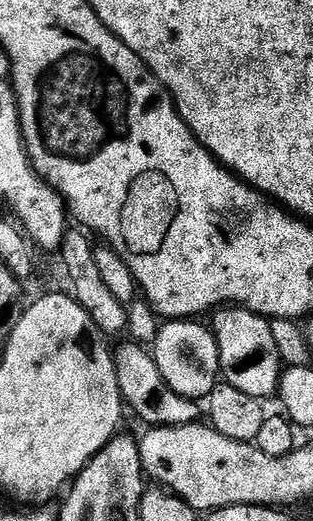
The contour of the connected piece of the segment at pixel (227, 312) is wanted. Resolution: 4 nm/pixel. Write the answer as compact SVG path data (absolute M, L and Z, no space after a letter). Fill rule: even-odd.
M242 306L219 309L213 318L212 329L220 352L221 381L232 388L240 388L240 392L253 398L273 399L282 382L284 363L280 348L276 348L276 339L272 337L271 319L261 318Z

